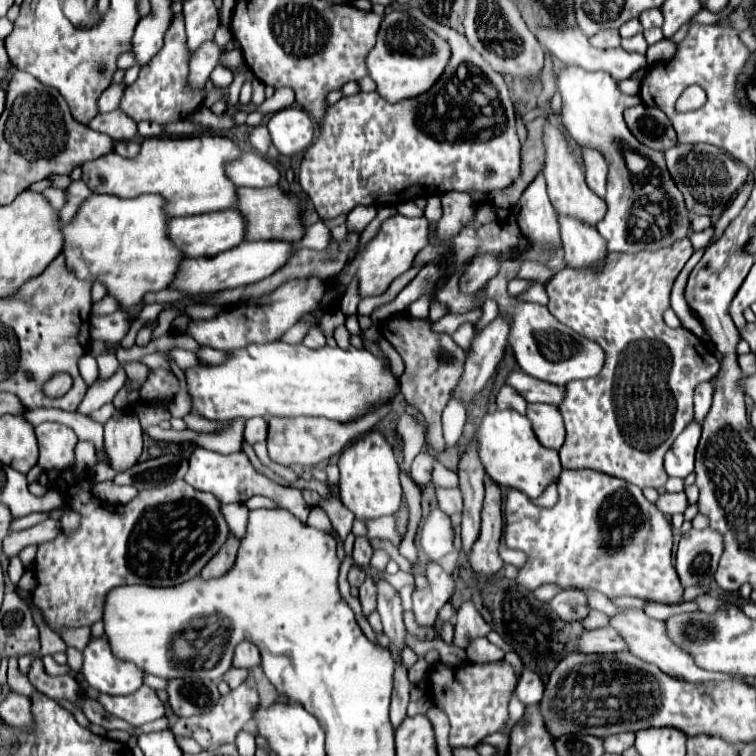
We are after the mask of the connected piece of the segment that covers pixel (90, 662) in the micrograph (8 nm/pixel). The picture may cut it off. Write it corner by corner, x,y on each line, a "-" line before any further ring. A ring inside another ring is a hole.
93,637
83,649
83,679
107,695
129,695
143,685
143,671
129,661
113,655
105,637

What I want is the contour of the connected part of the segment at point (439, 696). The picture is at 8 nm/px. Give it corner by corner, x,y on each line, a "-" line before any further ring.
505,659
495,663
469,663
469,665
447,665
437,661
431,665
431,673
427,677
431,687
431,699
435,707
447,713
451,723
449,745
457,747
475,747
483,737
497,733
503,729
509,713
507,705
511,701
511,693
517,687
517,673
511,663

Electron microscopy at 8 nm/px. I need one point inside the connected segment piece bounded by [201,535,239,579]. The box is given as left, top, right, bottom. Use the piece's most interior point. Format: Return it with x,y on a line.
224,563

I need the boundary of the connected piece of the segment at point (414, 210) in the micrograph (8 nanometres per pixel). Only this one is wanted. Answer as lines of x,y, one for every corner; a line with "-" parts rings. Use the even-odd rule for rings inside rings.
403,201
403,203
399,203
399,205
397,205
397,211
399,211
401,215
405,215
405,217
421,217
421,215
423,215
423,211
421,211
413,201

